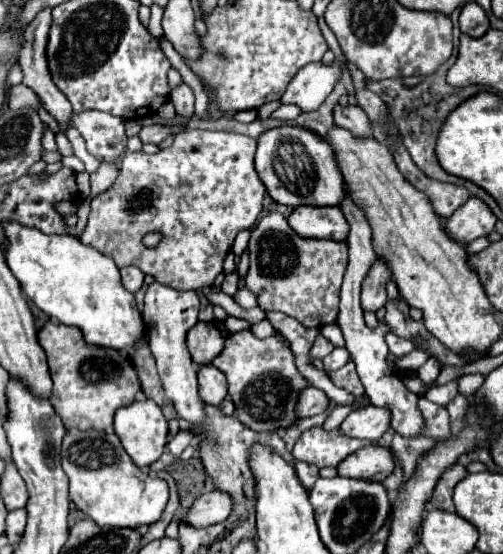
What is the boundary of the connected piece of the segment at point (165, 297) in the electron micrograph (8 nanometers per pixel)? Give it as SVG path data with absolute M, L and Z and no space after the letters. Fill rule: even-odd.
M156 280L146 290L144 310L142 310L146 330L148 330L148 344L156 358L156 366L158 366L160 380L164 384L164 392L174 402L178 416L186 418L192 426L202 426L202 420L204 420L202 400L198 396L198 382L196 382L198 366L194 364L186 348L186 332L198 322L198 310L200 310L198 292L176 290Z

